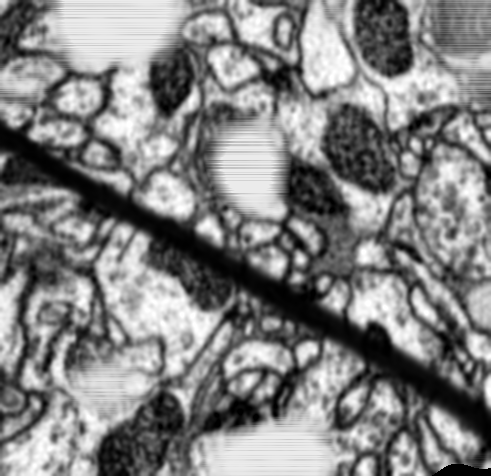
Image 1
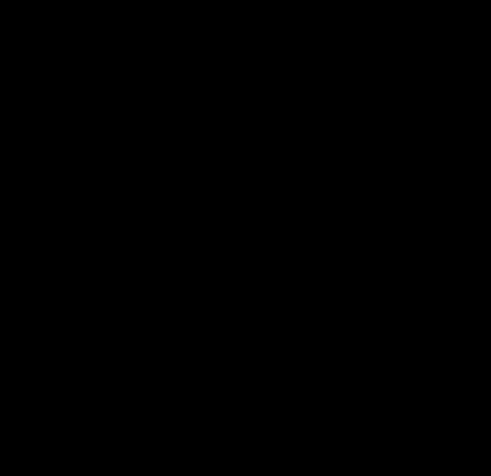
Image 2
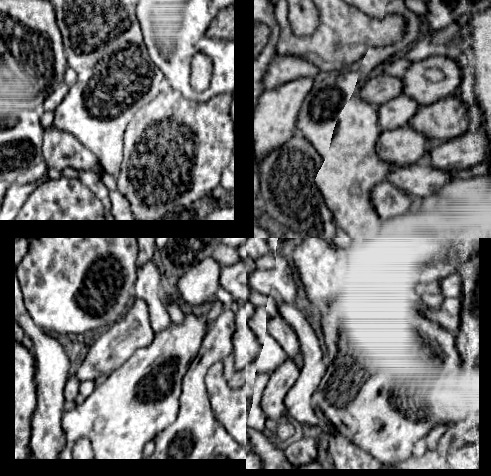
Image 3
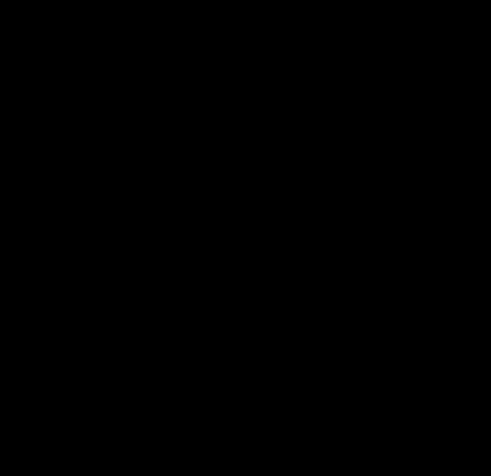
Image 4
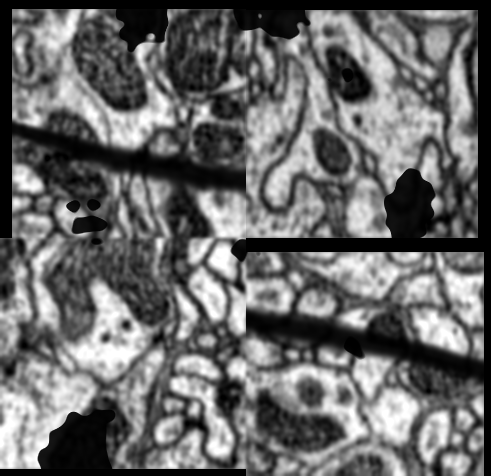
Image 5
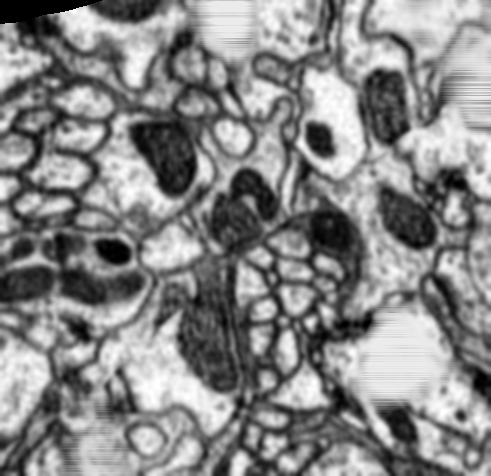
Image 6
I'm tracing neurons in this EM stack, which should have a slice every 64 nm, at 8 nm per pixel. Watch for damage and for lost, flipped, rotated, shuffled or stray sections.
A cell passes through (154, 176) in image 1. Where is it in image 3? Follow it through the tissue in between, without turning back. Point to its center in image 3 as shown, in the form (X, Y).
(323, 271)

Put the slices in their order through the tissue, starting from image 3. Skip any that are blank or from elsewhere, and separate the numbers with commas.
3, 5, 1, 6

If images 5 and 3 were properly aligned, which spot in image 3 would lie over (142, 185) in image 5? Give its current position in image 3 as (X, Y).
(139, 256)

